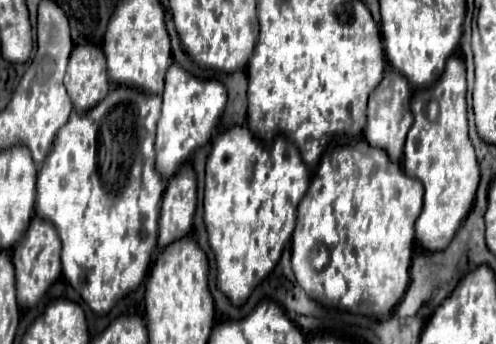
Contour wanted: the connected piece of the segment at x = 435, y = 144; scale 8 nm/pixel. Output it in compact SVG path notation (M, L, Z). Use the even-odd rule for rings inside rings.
M458 56L448 58L446 74L442 74L442 78L430 86L430 90L416 90L412 98L412 112L414 124L408 132L402 166L408 176L418 178L424 186L424 206L416 220L416 240L434 252L444 250L456 236L472 208L480 180L478 160L468 136L466 68ZM430 102L436 102L436 118L430 118L424 112Z

